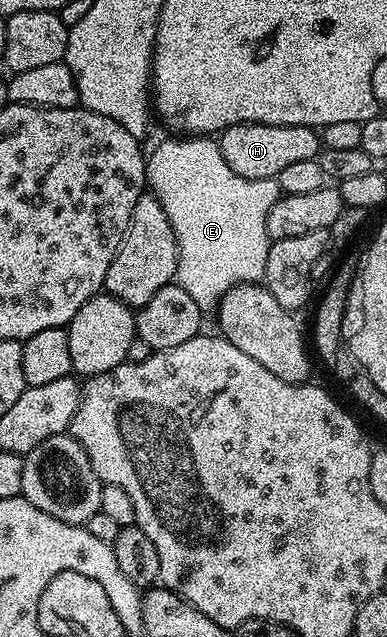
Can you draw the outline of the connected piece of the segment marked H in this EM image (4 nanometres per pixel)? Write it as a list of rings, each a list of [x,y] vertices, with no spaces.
[[[243,123],[219,132],[220,152],[226,165],[247,179],[274,179],[290,164],[315,159],[322,150],[322,139],[311,127],[290,127]]]

